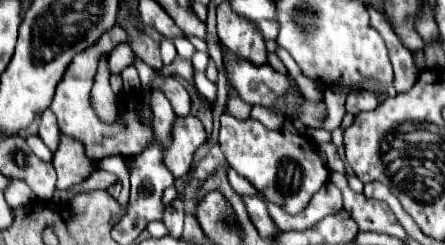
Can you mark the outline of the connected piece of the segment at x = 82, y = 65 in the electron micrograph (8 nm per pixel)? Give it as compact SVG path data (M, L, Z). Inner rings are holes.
M115 25L109 33L105 33L101 37L101 41L97 41L97 45L93 45L93 49L85 51L85 53L77 53L77 57L73 59L73 63L69 65L69 69L65 71L65 77L61 81L61 85L57 85L55 91L55 99L51 103L51 111L57 117L59 123L59 131L79 143L83 143L85 147L85 155L91 161L101 161L105 157L113 157L119 155L123 159L127 157L137 157L141 155L149 145L155 143L155 135L153 135L153 123L145 121L141 117L139 111L139 99L137 95L129 95L123 93L119 97L119 119L115 123L105 123L97 117L95 109L91 107L91 87L95 83L95 73L97 73L97 65L99 59L103 55L109 55L117 45L121 43L131 43L129 33L125 31L123 25Z

